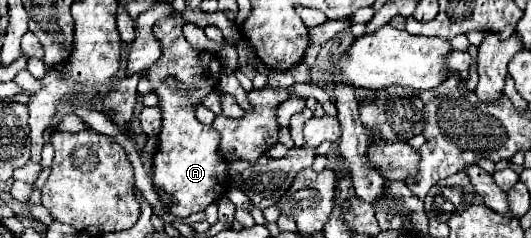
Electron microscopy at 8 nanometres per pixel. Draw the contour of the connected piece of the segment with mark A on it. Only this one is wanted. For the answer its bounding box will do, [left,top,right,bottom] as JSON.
[147,16,229,218]

